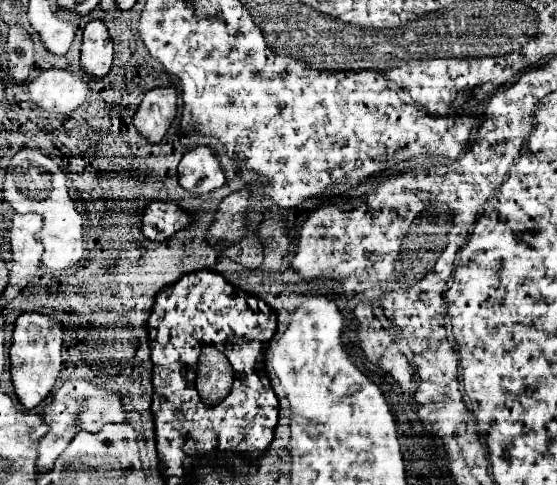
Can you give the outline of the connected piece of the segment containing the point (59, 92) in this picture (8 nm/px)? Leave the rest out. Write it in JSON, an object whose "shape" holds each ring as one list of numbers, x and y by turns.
{"shape":[[56,67,42,71,34,81,28,83,28,89,30,101,64,117,78,109,92,95,84,73,72,73,70,69]]}

